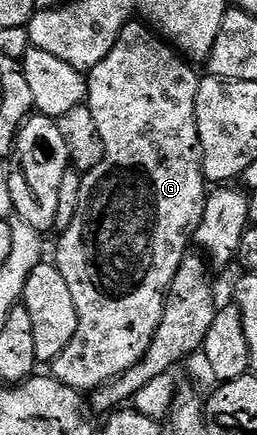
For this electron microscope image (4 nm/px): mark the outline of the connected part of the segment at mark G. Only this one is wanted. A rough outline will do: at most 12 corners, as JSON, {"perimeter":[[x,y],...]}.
{"perimeter":[[146,22],[87,75],[55,266],[80,393],[133,369],[209,194],[201,75]]}

